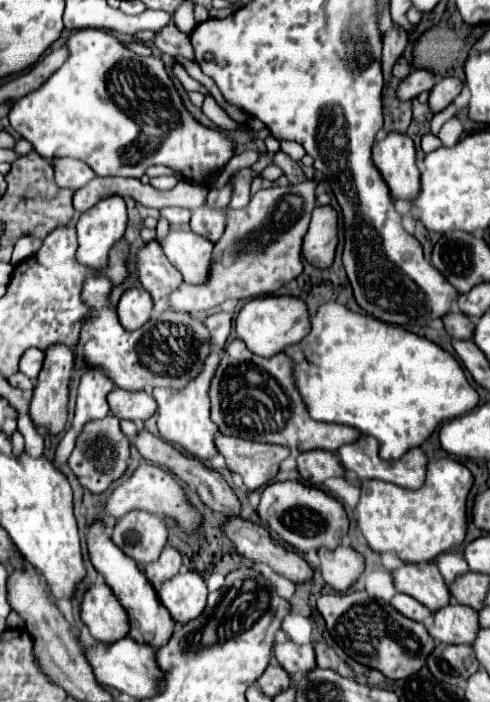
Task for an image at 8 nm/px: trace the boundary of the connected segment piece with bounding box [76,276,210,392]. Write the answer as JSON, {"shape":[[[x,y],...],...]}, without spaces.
{"shape":[[[94,276],[84,282],[82,298],[92,308],[92,316],[82,328],[76,354],[82,362],[86,362],[86,366],[106,370],[114,384],[124,390],[144,392],[152,392],[158,386],[180,390],[200,374],[204,358],[210,354],[208,328],[204,322],[192,318],[190,314],[164,312],[156,318],[150,318],[142,330],[128,332],[118,322],[116,312],[108,306],[110,290],[112,284],[104,276]]]}

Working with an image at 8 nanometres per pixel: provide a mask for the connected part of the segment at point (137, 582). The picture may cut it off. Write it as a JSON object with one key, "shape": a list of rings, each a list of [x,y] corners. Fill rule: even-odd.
{"shape":[[[94,520],[88,526],[86,532],[86,544],[88,544],[88,554],[90,554],[90,562],[96,568],[98,574],[104,576],[104,582],[110,586],[110,590],[114,592],[114,596],[118,598],[118,602],[124,606],[124,610],[128,612],[130,618],[130,638],[136,642],[144,642],[146,646],[152,646],[154,650],[158,650],[160,646],[164,646],[168,642],[168,638],[172,636],[174,630],[174,620],[168,614],[168,610],[164,610],[162,602],[158,600],[156,590],[152,588],[152,584],[148,582],[148,578],[144,576],[144,572],[140,572],[140,568],[136,566],[136,562],[132,558],[128,558],[106,534],[104,534],[104,522]]]}

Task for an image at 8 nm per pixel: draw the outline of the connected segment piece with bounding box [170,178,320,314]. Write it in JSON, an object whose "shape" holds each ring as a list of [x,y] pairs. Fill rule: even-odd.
{"shape":[[[312,178],[290,186],[272,186],[258,190],[250,204],[240,210],[228,210],[228,222],[222,238],[214,244],[212,272],[204,286],[188,286],[186,282],[170,294],[174,310],[200,312],[220,306],[224,300],[250,300],[262,294],[272,294],[298,278],[302,264],[302,238],[310,224],[310,214],[316,208],[316,186],[320,178]]]}

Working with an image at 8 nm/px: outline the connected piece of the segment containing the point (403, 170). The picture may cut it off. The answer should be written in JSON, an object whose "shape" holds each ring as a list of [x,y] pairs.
{"shape":[[[390,132],[372,148],[372,162],[384,176],[392,200],[412,200],[420,192],[420,172],[416,166],[414,142],[406,134]]]}

